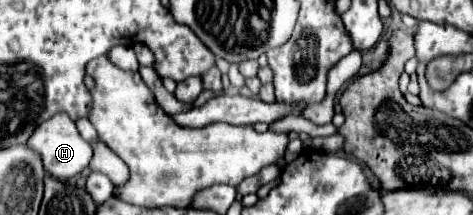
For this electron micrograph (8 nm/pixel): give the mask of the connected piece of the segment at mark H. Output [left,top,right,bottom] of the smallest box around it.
[26,113,92,181]

